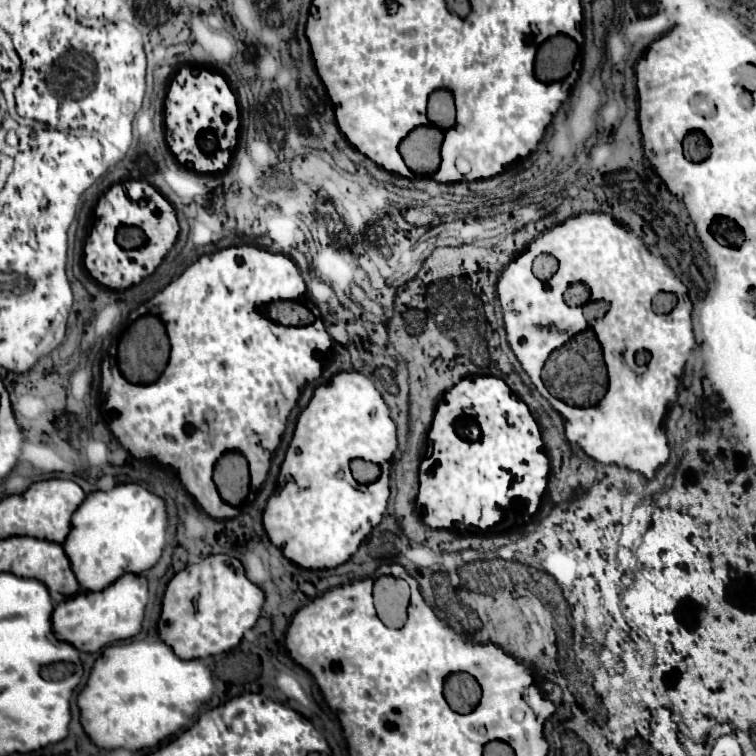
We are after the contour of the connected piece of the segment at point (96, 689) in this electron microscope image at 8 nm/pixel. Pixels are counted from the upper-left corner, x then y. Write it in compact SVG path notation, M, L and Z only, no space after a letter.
M125 642L113 644L103 650L103 654L95 660L89 680L85 688L77 696L77 704L81 710L81 726L91 738L91 742L105 750L125 748L125 750L143 750L153 748L161 740L173 736L177 730L187 726L193 716L183 712L183 708L195 708L207 702L213 694L213 680L209 668L201 660L181 660L167 644L163 642Z

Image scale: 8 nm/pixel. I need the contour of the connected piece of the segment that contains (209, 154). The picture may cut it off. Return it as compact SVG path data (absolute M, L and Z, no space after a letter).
M189 68L175 74L165 98L165 138L175 158L195 172L215 174L229 166L239 138L239 104L221 74L201 70L193 76Z

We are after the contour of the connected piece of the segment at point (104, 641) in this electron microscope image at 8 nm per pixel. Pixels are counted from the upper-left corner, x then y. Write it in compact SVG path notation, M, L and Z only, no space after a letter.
M125 574L101 592L79 592L77 596L71 596L69 600L57 604L53 610L53 616L51 616L51 624L53 624L53 630L57 632L57 636L61 636L61 640L65 640L67 644L73 644L79 652L97 652L97 650L105 648L107 644L135 636L141 630L145 604L147 604L147 580L139 574Z

